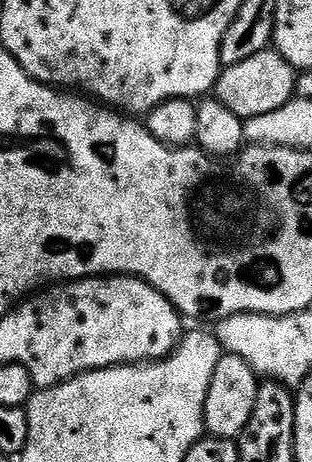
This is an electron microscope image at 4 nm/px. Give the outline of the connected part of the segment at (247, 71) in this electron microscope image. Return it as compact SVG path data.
M267 46L240 62L225 65L214 83L213 95L245 122L260 114L272 114L272 110L280 110L280 106L295 99L295 79L295 68L273 47Z

